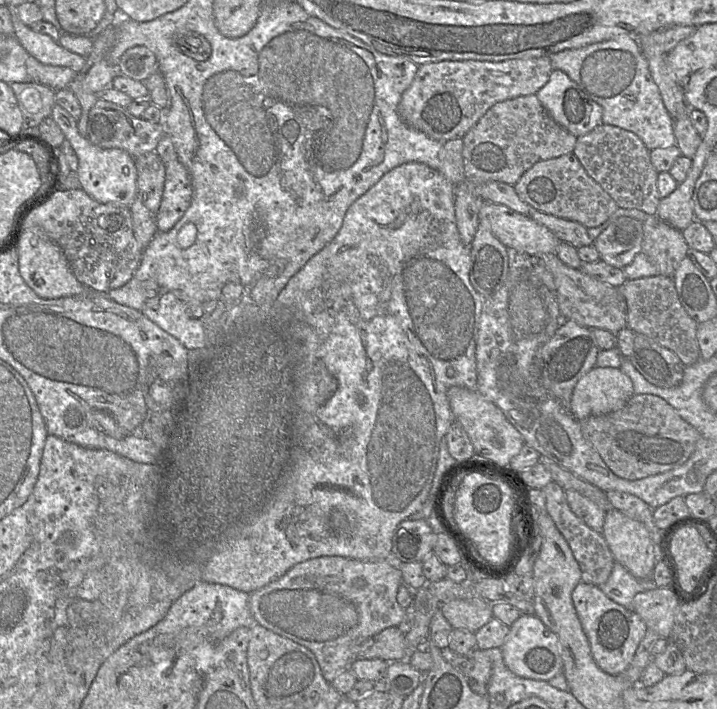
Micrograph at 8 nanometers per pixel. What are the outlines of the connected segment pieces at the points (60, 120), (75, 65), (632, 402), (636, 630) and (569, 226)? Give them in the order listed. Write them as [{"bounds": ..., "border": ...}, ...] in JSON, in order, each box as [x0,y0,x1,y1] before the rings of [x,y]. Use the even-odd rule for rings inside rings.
[{"bounds":[51,104,138,208],"border":[[[58,104],[54,105],[51,116],[77,155],[78,170],[76,173],[81,188],[100,203],[111,203],[130,208],[138,197],[137,170],[134,158],[122,149],[103,149],[91,143],[87,137],[79,133],[78,121]]]},{"bounds":[9,8,85,73],"border":[[[16,8],[9,10],[14,29],[13,35],[31,56],[44,65],[68,67],[76,73],[84,68],[85,57],[64,49],[48,35],[33,31],[20,20]]]},{"bounds":[578,394,700,481],"border":[[[634,394],[625,406],[617,411],[610,412],[602,415],[592,415],[588,416],[582,420],[578,420],[581,428],[581,432],[584,438],[594,447],[594,449],[599,453],[602,460],[608,466],[608,468],[618,477],[634,481],[642,479],[651,475],[664,473],[675,469],[682,464],[684,464],[688,458],[692,455],[695,450],[696,443],[700,437],[699,432],[688,422],[682,419],[674,410],[674,408],[668,404],[664,399],[653,394]]]},{"bounds":[571,581,648,675],"border":[[[583,581],[573,589],[571,598],[598,667],[610,675],[623,672],[632,661],[648,629],[643,619],[634,611],[612,601],[599,586]]]},{"bounds":[528,209,594,249],"border":[[[531,209],[528,216],[549,229],[561,242],[569,243],[577,249],[594,244],[589,237],[588,228],[576,221],[560,218],[537,209]]]}]

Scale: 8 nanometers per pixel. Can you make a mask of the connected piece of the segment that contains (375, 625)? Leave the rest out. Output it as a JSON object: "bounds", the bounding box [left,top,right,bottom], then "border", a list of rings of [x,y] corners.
{"bounds":[249,556,407,683],"border":[[[320,556],[305,560],[293,566],[283,576],[266,586],[249,594],[250,610],[254,622],[272,632],[291,639],[294,642],[308,648],[316,657],[324,678],[331,683],[341,672],[349,669],[351,663],[356,659],[356,647],[360,646],[372,636],[382,632],[389,627],[398,627],[405,617],[407,611],[401,607],[397,601],[397,592],[399,586],[403,583],[401,570],[387,560],[363,561],[341,556]]]}

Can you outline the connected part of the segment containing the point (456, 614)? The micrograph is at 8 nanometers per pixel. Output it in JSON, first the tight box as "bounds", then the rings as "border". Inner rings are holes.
{"bounds":[441,597,493,633],"border":[[[482,597],[458,599],[441,604],[444,617],[453,629],[476,633],[493,618],[492,603]]]}

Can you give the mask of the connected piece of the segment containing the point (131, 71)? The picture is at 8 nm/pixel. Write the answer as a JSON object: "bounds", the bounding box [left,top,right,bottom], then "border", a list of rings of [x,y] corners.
{"bounds":[118,46,157,82],"border":[[[134,46],[127,49],[118,64],[119,75],[144,82],[157,70],[157,58],[145,46]]]}

